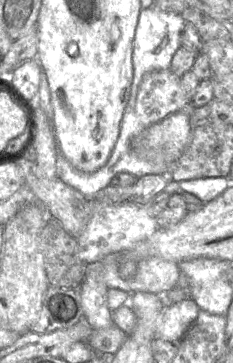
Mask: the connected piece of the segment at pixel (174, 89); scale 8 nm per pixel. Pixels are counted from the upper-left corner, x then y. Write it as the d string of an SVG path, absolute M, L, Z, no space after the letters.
M170 69L147 72L139 85L135 112L146 127L158 123L175 112L194 112L181 87L180 77Z

